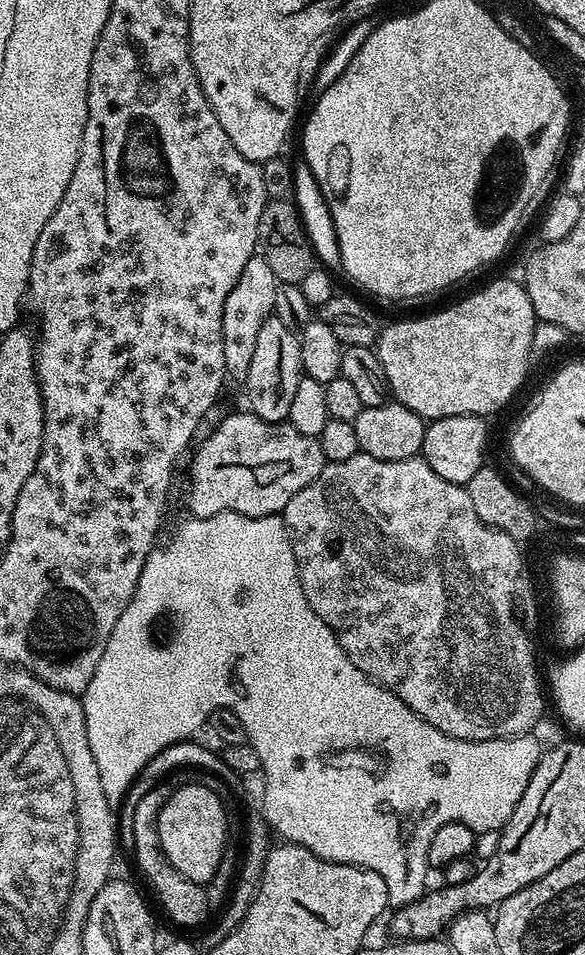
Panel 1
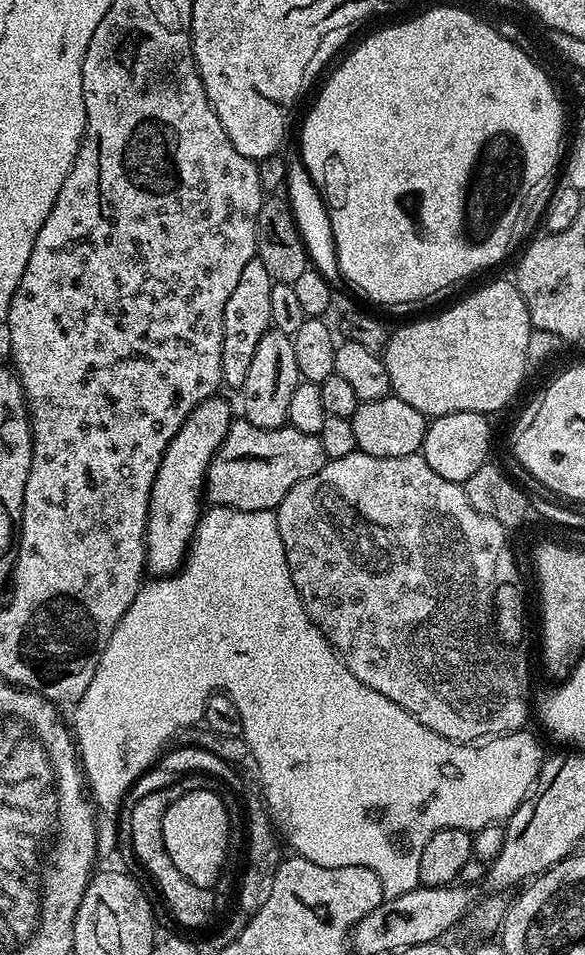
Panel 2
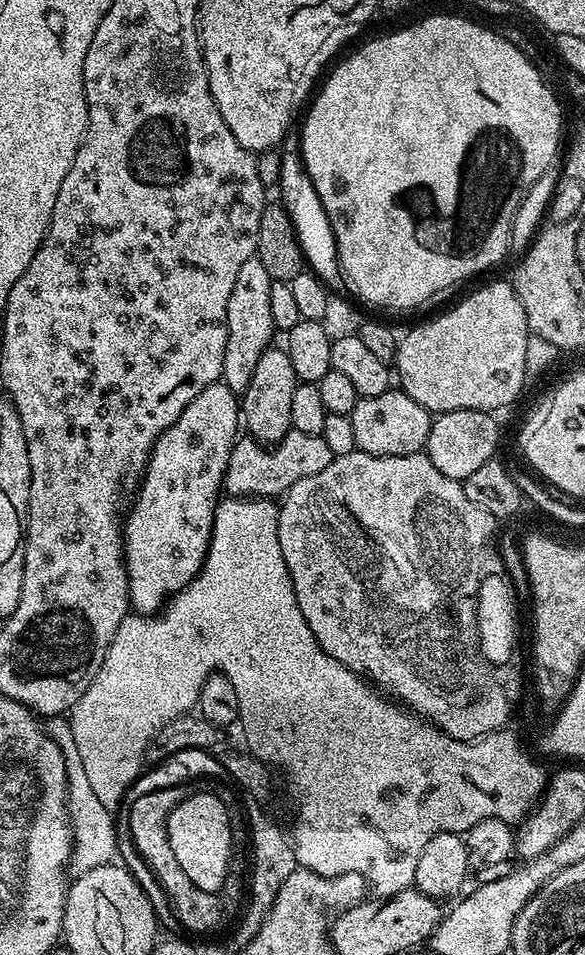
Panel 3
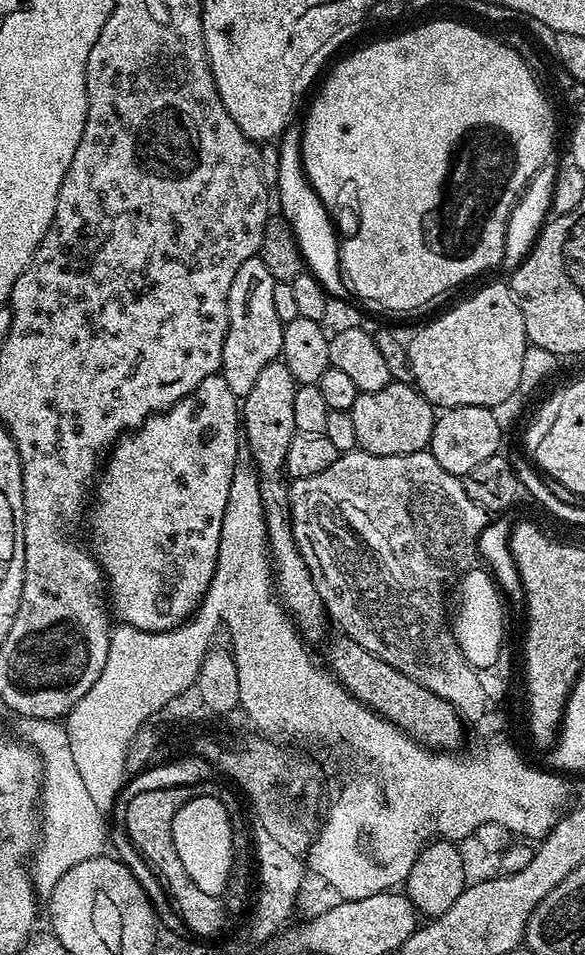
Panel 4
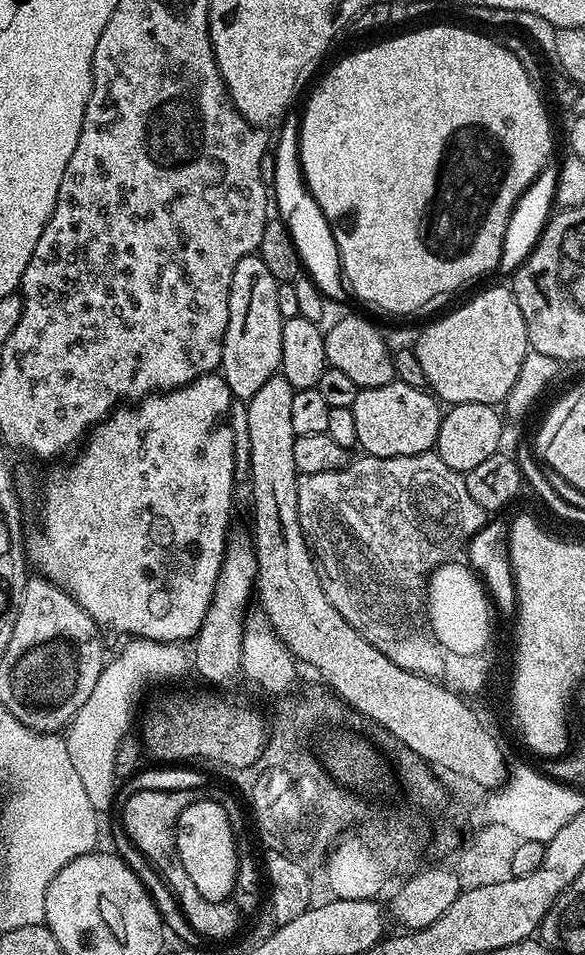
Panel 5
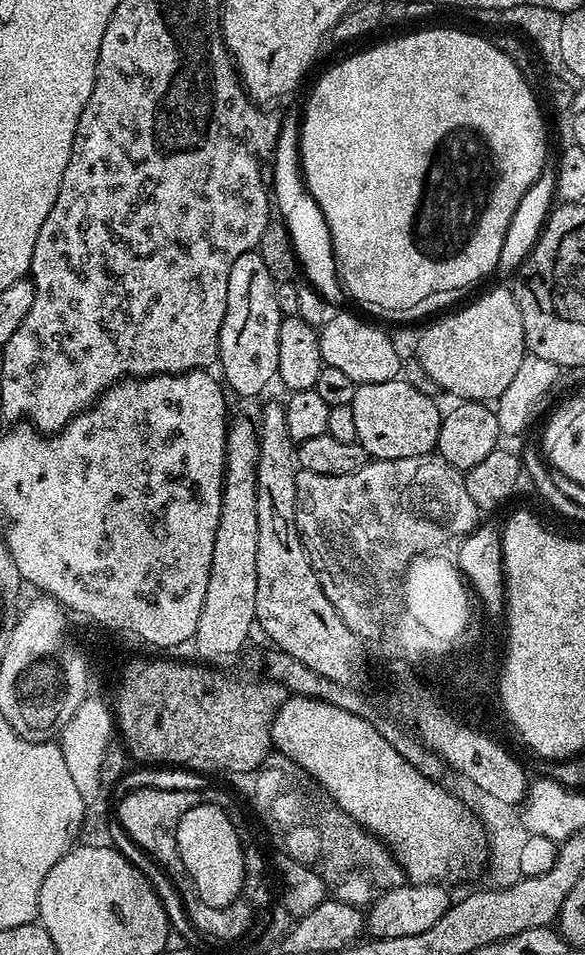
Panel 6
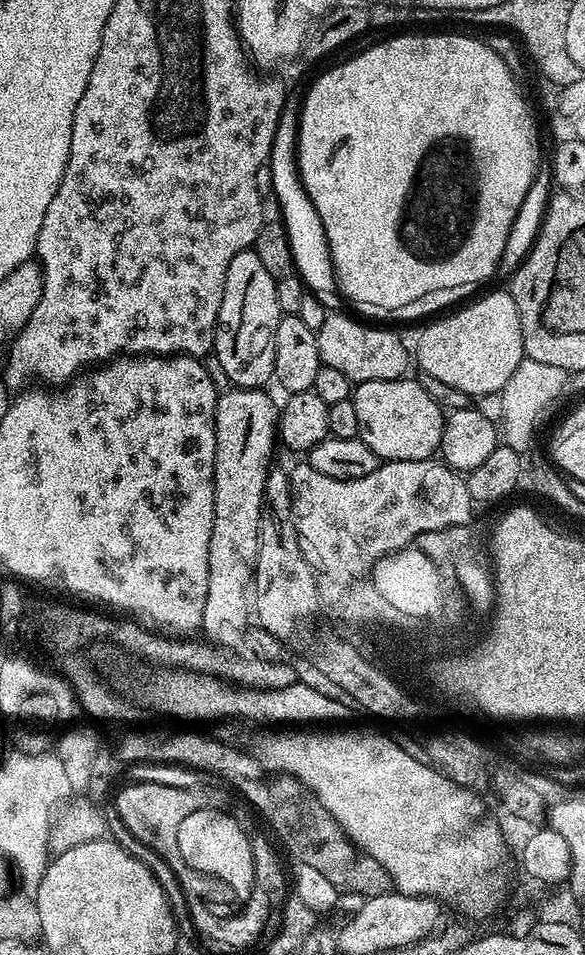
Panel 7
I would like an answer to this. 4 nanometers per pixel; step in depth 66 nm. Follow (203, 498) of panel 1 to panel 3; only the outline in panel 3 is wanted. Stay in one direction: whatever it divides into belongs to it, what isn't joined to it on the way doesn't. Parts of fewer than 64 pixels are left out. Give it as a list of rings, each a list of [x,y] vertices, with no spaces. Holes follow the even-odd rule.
[[[290,431],[267,450],[251,438],[237,439],[232,446],[230,462],[226,466],[223,491],[228,496],[247,496],[249,498],[280,498],[294,482],[310,478],[310,474],[322,474],[333,460],[330,446],[321,436]]]

